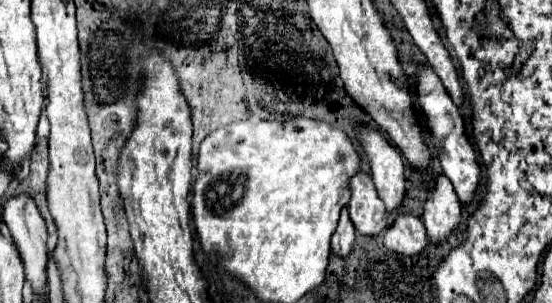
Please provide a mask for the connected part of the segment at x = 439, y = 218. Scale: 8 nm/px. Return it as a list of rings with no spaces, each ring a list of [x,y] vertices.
[[[438,176],[432,186],[434,188],[430,190],[430,196],[424,204],[422,222],[426,226],[428,240],[432,244],[440,244],[452,234],[452,230],[458,228],[462,220],[462,208],[452,184],[446,182],[444,176]]]

